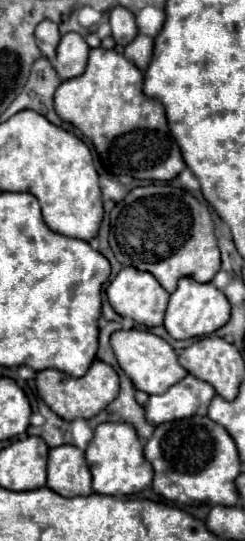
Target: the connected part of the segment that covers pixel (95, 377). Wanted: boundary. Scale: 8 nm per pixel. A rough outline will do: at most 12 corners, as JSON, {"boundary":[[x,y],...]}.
{"boundary":[[95,360],[87,374],[37,372],[37,392],[67,422],[97,416],[119,376]]}

